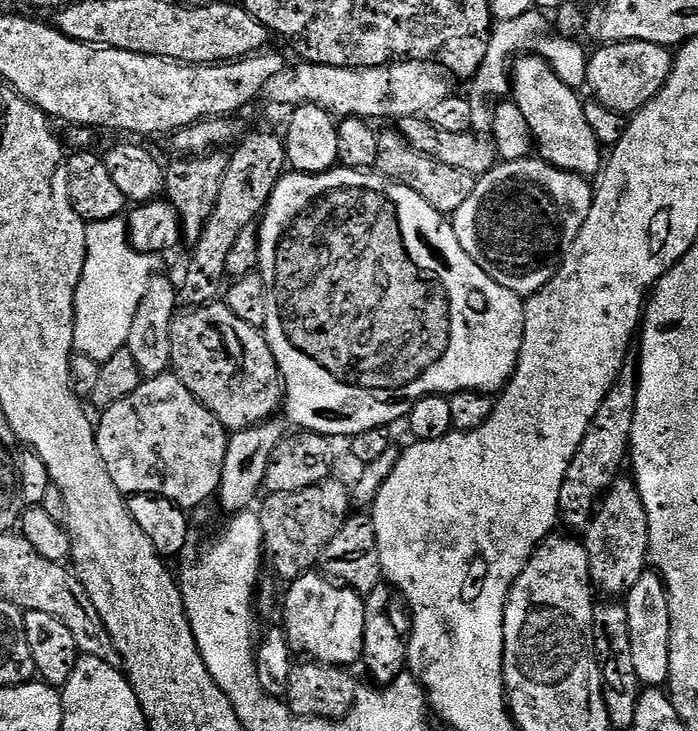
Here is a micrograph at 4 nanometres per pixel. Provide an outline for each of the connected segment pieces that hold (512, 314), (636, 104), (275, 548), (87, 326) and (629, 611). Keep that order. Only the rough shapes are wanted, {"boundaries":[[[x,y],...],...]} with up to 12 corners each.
{"boundaries":[[[277,180],[262,335],[297,429],[499,393],[525,301],[421,196]],[[621,40],[587,57],[591,99],[635,114],[664,88],[673,53]],[[329,478],[271,493],[262,552],[291,582],[317,567],[349,520],[350,488]],[[123,219],[83,229],[72,346],[105,364],[125,348],[149,257]],[[640,573],[623,601],[626,660],[641,685],[668,682],[668,592]]]}

